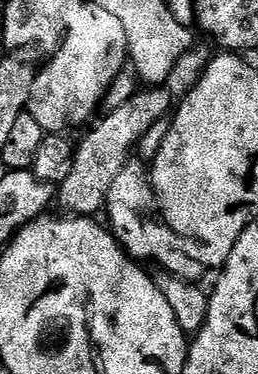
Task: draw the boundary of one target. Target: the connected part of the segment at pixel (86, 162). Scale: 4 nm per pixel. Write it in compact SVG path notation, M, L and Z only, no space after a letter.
M141 88L121 108L108 111L106 118L98 117L88 127L89 135L81 143L76 143L71 172L67 172L65 179L59 183L59 202L69 209L66 211L70 215L93 216L97 209L101 210L106 205L111 184L130 159L129 149L132 146L134 149L158 125L157 121L165 113L168 115L174 106L175 98L173 102L165 88Z

